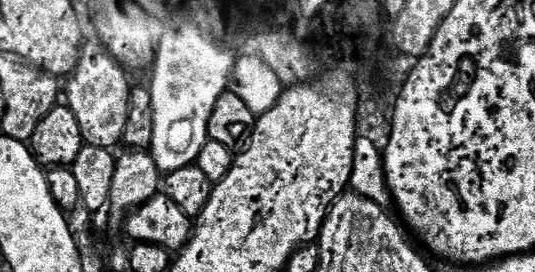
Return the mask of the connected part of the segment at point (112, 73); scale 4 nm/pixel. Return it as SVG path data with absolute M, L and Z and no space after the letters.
M85 52L79 65L67 78L66 104L70 111L74 111L78 127L82 127L85 145L115 150L116 144L119 146L124 140L126 115L130 111L130 95L134 85L128 82L129 74L125 66L115 61L111 53L99 52Z

